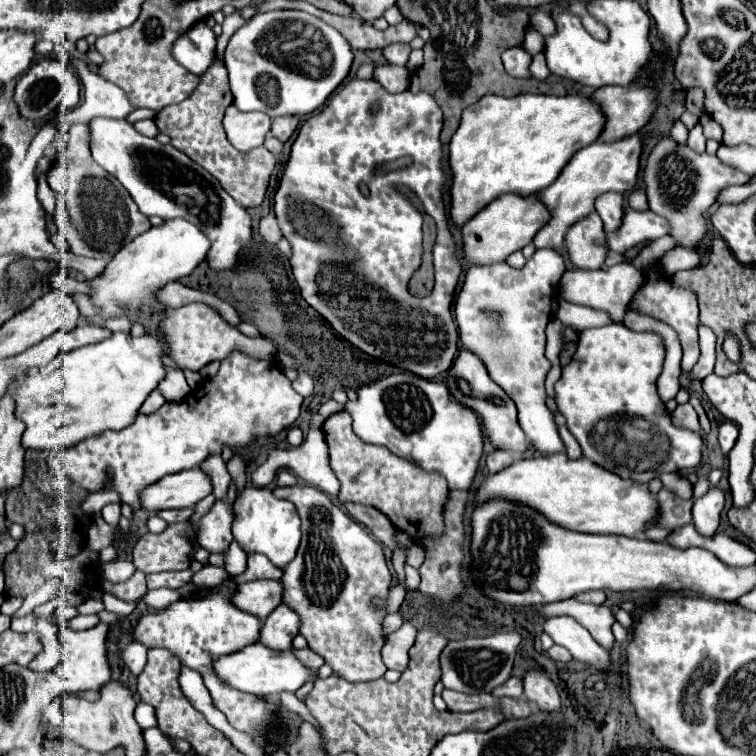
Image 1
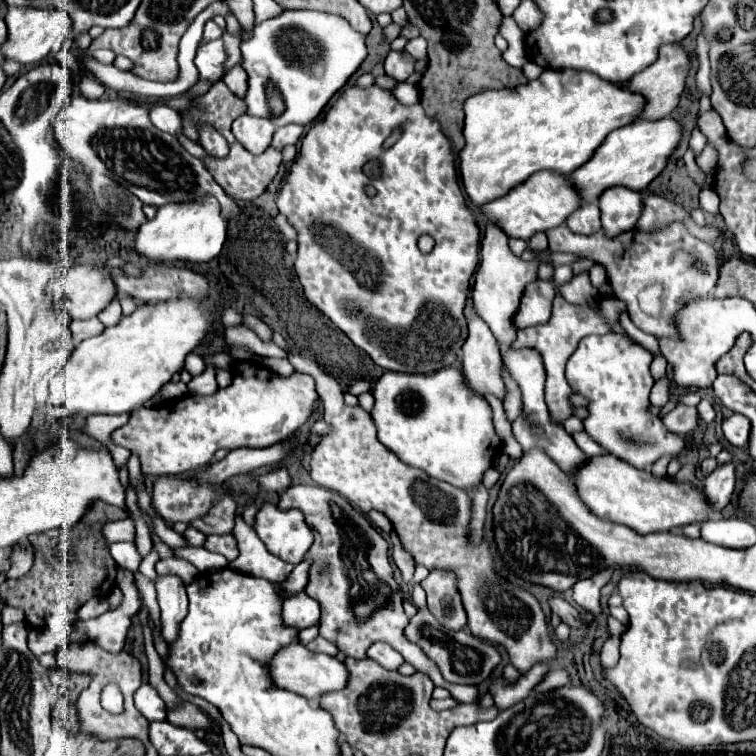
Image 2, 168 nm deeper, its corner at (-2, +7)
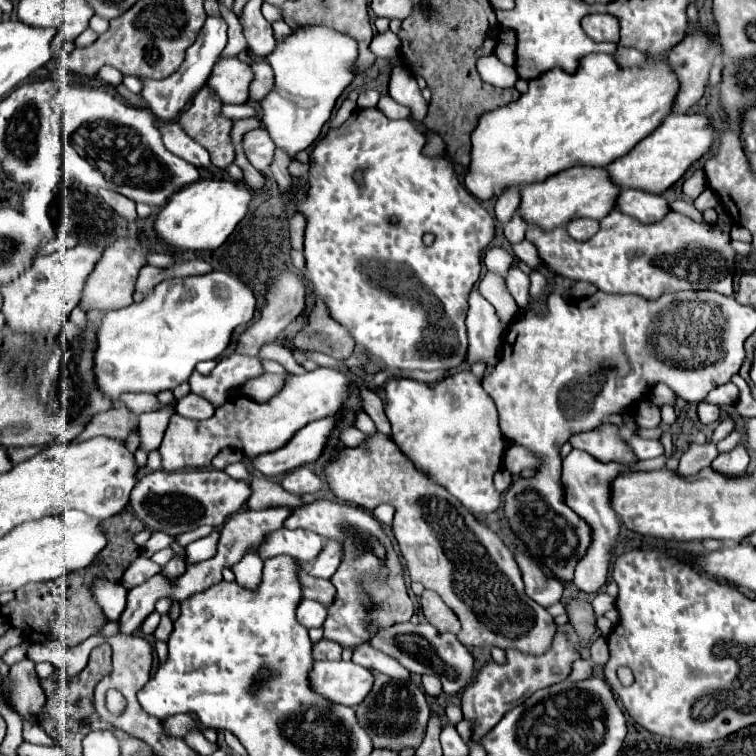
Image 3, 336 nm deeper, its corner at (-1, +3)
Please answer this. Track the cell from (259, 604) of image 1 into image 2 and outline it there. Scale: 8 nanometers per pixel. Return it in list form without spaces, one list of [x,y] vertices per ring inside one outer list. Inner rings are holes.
[[[310,558],[302,560],[302,562],[292,570],[290,578],[288,578],[284,584],[280,584],[280,586],[286,590],[286,592],[284,592],[286,596],[292,596],[292,594],[296,594],[296,592],[300,592],[300,590],[306,588],[308,570],[310,570]]]

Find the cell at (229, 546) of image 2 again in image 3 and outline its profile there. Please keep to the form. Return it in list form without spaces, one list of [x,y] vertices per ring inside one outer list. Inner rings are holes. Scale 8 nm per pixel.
[[[213,530],[209,536],[199,538],[193,544],[189,544],[185,548],[185,552],[187,552],[187,564],[195,564],[195,562],[201,562],[201,560],[213,558],[215,552],[217,552],[217,540],[219,540],[219,532]]]

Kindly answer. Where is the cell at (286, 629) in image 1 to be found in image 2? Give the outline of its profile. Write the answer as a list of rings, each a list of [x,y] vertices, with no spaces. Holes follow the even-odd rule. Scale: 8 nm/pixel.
[[[298,592],[284,600],[282,616],[288,626],[296,626],[298,630],[302,630],[302,628],[318,624],[320,604],[314,598],[310,598],[306,592]]]

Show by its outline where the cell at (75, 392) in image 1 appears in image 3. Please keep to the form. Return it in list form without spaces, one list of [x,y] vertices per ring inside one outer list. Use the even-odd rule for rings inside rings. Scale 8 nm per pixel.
[[[211,272],[205,276],[197,276],[197,278],[171,278],[169,282],[161,282],[161,286],[157,286],[145,300],[141,300],[139,304],[131,304],[127,308],[115,310],[115,312],[107,312],[99,324],[97,330],[97,350],[95,350],[95,366],[93,366],[93,374],[95,374],[95,382],[99,392],[103,392],[107,398],[111,398],[111,402],[115,404],[121,394],[125,392],[151,392],[151,394],[159,394],[161,390],[173,390],[179,384],[187,382],[187,378],[191,376],[191,372],[195,370],[195,364],[201,360],[215,360],[221,356],[221,352],[227,348],[231,332],[239,326],[239,324],[247,324],[253,318],[255,312],[255,296],[251,292],[251,288],[247,284],[243,284],[241,280],[237,280],[235,276],[229,276],[225,272]]]

